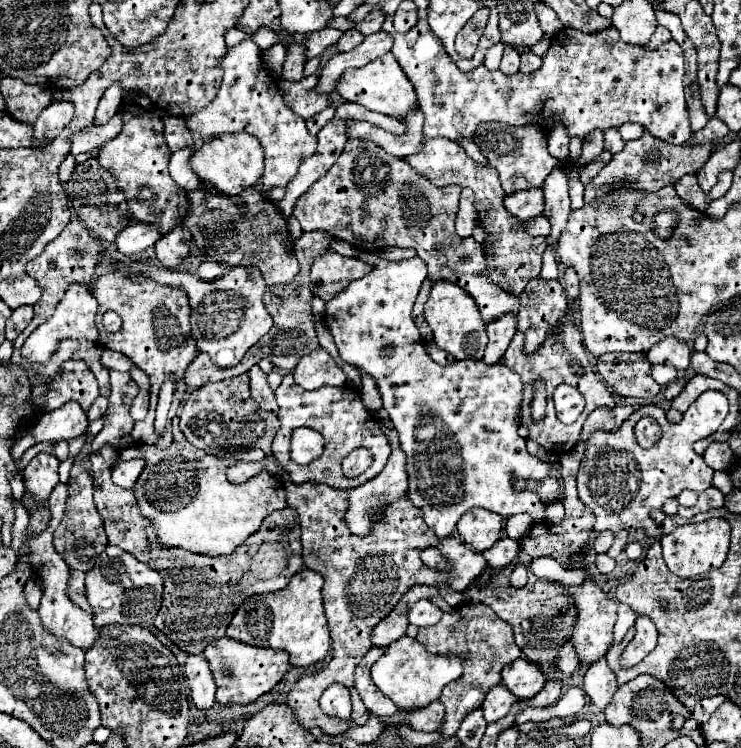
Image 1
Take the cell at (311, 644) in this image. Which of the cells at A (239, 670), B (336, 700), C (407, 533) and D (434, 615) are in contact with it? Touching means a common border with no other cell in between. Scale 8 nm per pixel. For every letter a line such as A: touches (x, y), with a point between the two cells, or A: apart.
A: touches (262, 647)
B: apart
C: touches (323, 606)
D: apart

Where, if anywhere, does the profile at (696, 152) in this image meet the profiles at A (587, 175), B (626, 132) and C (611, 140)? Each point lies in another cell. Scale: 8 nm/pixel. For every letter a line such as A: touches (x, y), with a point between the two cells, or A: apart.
A: touches (599, 171)
B: touches (636, 138)
C: touches (621, 149)

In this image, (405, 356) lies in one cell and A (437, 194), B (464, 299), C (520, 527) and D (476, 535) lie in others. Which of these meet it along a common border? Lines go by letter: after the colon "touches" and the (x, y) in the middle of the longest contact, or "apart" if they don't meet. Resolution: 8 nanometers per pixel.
A: touches (424, 263)
B: touches (469, 358)
C: touches (522, 512)
D: touches (478, 507)

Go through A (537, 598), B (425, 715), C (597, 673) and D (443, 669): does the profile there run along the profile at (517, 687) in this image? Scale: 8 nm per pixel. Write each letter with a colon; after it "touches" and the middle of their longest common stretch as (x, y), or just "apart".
A: touches (535, 663)
B: apart
C: apart
D: apart

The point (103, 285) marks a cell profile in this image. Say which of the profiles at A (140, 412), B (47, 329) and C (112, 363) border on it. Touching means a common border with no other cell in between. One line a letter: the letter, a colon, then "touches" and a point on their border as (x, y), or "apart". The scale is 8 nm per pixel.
A: touches (148, 407)
B: touches (96, 313)
C: touches (121, 353)

